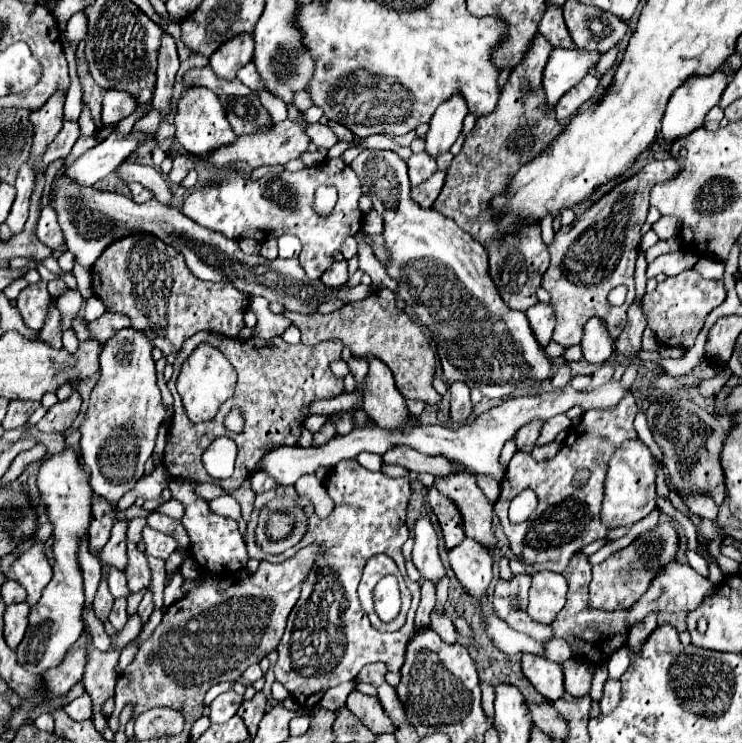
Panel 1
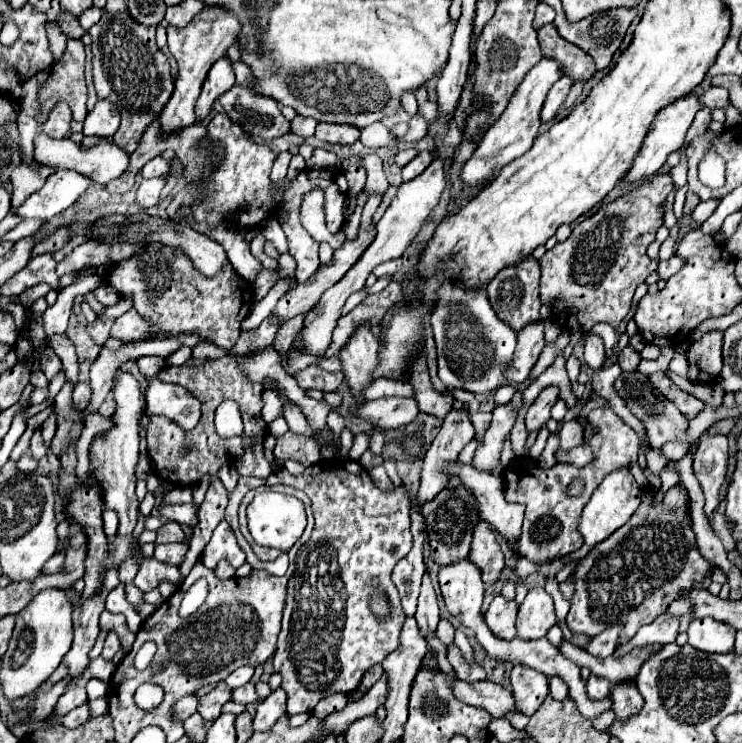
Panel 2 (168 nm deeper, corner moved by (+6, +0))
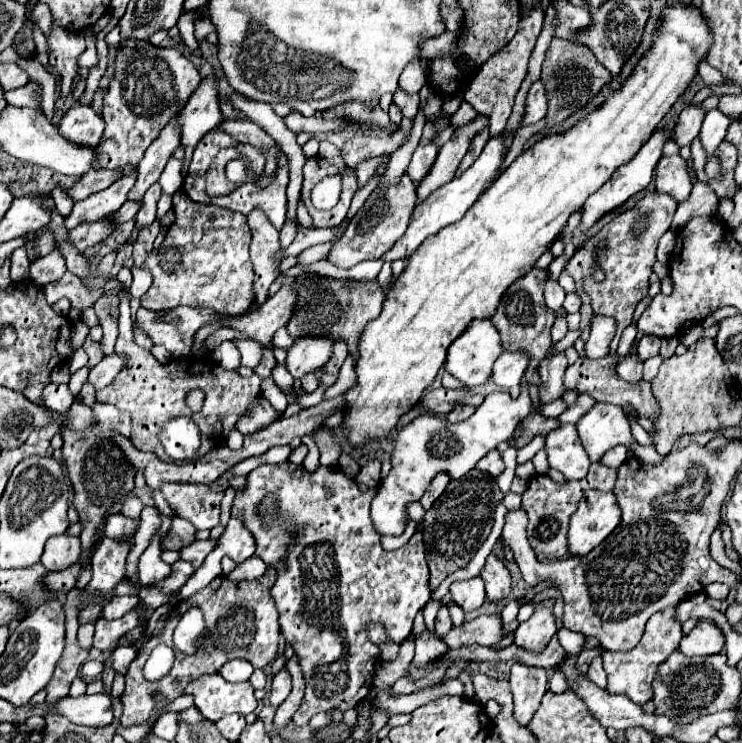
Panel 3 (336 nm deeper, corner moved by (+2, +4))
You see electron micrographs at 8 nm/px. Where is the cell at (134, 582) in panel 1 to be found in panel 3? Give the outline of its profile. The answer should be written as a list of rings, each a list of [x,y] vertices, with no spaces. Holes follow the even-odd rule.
[[[176,561],[174,565],[172,565],[172,575],[168,577],[168,579],[164,579],[162,583],[158,583],[158,585],[154,585],[154,587],[158,587],[158,589],[162,589],[164,593],[170,593],[170,591],[180,591],[184,585],[186,585],[186,581],[192,577],[196,573],[196,567],[194,565],[190,565],[188,561]]]

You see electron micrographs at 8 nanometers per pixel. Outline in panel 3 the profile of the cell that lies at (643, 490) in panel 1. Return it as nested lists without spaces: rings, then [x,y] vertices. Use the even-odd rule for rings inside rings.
[[[590,489],[570,519],[568,553],[574,557],[590,553],[616,529],[620,515],[622,511],[612,491],[600,493]]]

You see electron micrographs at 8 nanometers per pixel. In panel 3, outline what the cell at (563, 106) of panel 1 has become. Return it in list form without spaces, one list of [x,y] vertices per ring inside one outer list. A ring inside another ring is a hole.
[[[534,81],[526,95],[526,113],[524,113],[522,125],[532,125],[532,123],[540,121],[546,115],[546,103],[548,103],[548,99],[546,99],[542,81]]]

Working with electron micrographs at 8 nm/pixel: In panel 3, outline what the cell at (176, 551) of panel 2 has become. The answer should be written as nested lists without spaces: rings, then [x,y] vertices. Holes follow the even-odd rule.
[[[206,539],[206,541],[194,541],[192,545],[188,545],[188,547],[184,547],[182,551],[180,551],[180,555],[182,555],[182,559],[186,559],[186,561],[190,561],[194,567],[200,567],[202,563],[204,563],[204,559],[206,559],[206,555],[214,549],[214,545],[218,545],[218,541],[216,539]]]

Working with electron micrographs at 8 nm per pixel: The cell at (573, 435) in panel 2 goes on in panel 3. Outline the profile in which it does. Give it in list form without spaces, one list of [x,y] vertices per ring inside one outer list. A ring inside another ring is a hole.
[[[562,425],[560,431],[548,433],[544,449],[548,453],[550,467],[558,469],[566,481],[578,481],[586,477],[590,459],[580,443],[574,425]]]

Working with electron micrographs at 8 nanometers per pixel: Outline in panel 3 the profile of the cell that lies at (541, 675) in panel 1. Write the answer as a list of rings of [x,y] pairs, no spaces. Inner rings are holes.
[[[522,663],[512,665],[510,673],[510,689],[514,695],[514,719],[518,725],[526,727],[536,713],[544,693],[548,687],[546,669],[528,667]]]

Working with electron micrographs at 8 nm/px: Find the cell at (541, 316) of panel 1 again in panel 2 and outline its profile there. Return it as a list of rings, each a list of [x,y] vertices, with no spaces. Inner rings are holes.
[[[532,321],[524,325],[518,333],[518,347],[514,353],[514,361],[506,371],[506,377],[514,383],[522,383],[530,369],[534,367],[540,351],[544,349],[544,321]]]

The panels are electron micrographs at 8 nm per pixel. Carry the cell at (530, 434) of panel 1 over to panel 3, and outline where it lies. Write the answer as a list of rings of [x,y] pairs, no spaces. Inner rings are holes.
[[[550,347],[546,359],[540,363],[540,379],[542,379],[542,389],[540,389],[540,401],[542,403],[552,403],[554,399],[562,397],[562,379],[564,371],[568,367],[568,359],[564,353],[554,353],[554,347]]]

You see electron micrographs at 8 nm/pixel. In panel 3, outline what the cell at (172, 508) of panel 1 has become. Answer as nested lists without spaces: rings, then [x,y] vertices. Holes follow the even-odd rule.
[[[162,483],[162,495],[178,517],[190,521],[197,530],[211,530],[220,523],[220,503],[226,487],[214,483]]]

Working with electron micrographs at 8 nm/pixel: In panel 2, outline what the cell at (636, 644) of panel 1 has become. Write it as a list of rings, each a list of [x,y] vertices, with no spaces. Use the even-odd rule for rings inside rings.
[[[622,681],[618,685],[612,685],[610,699],[612,699],[612,709],[618,719],[624,719],[624,717],[638,713],[644,705],[642,695],[638,693],[638,689],[632,681]]]

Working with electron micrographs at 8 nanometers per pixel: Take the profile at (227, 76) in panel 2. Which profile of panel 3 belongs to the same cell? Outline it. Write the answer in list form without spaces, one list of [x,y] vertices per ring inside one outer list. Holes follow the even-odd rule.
[[[214,77],[202,81],[202,85],[188,99],[186,107],[176,115],[180,127],[180,145],[184,147],[184,167],[182,176],[188,173],[192,151],[198,141],[222,121],[220,103],[218,103],[218,85]]]

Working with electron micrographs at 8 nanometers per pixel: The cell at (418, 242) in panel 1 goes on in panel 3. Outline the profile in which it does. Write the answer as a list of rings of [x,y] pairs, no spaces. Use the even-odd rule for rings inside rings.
[[[476,319],[472,321],[472,325],[450,345],[448,349],[448,361],[446,361],[446,371],[450,371],[460,383],[468,385],[468,387],[478,387],[484,385],[486,379],[492,373],[492,365],[494,361],[500,357],[502,353],[502,341],[500,341],[500,333],[498,329],[492,325],[492,321],[486,319]]]

